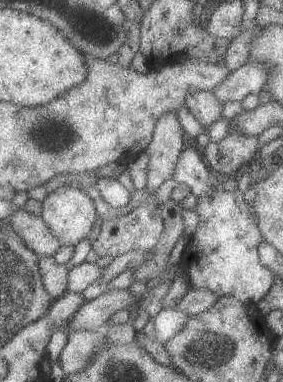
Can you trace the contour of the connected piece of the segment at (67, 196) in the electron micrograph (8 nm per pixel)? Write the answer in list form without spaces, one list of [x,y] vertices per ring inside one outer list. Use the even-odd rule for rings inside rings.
[[[67,185],[49,193],[44,200],[43,218],[62,246],[77,246],[95,228],[97,204],[85,189]]]

